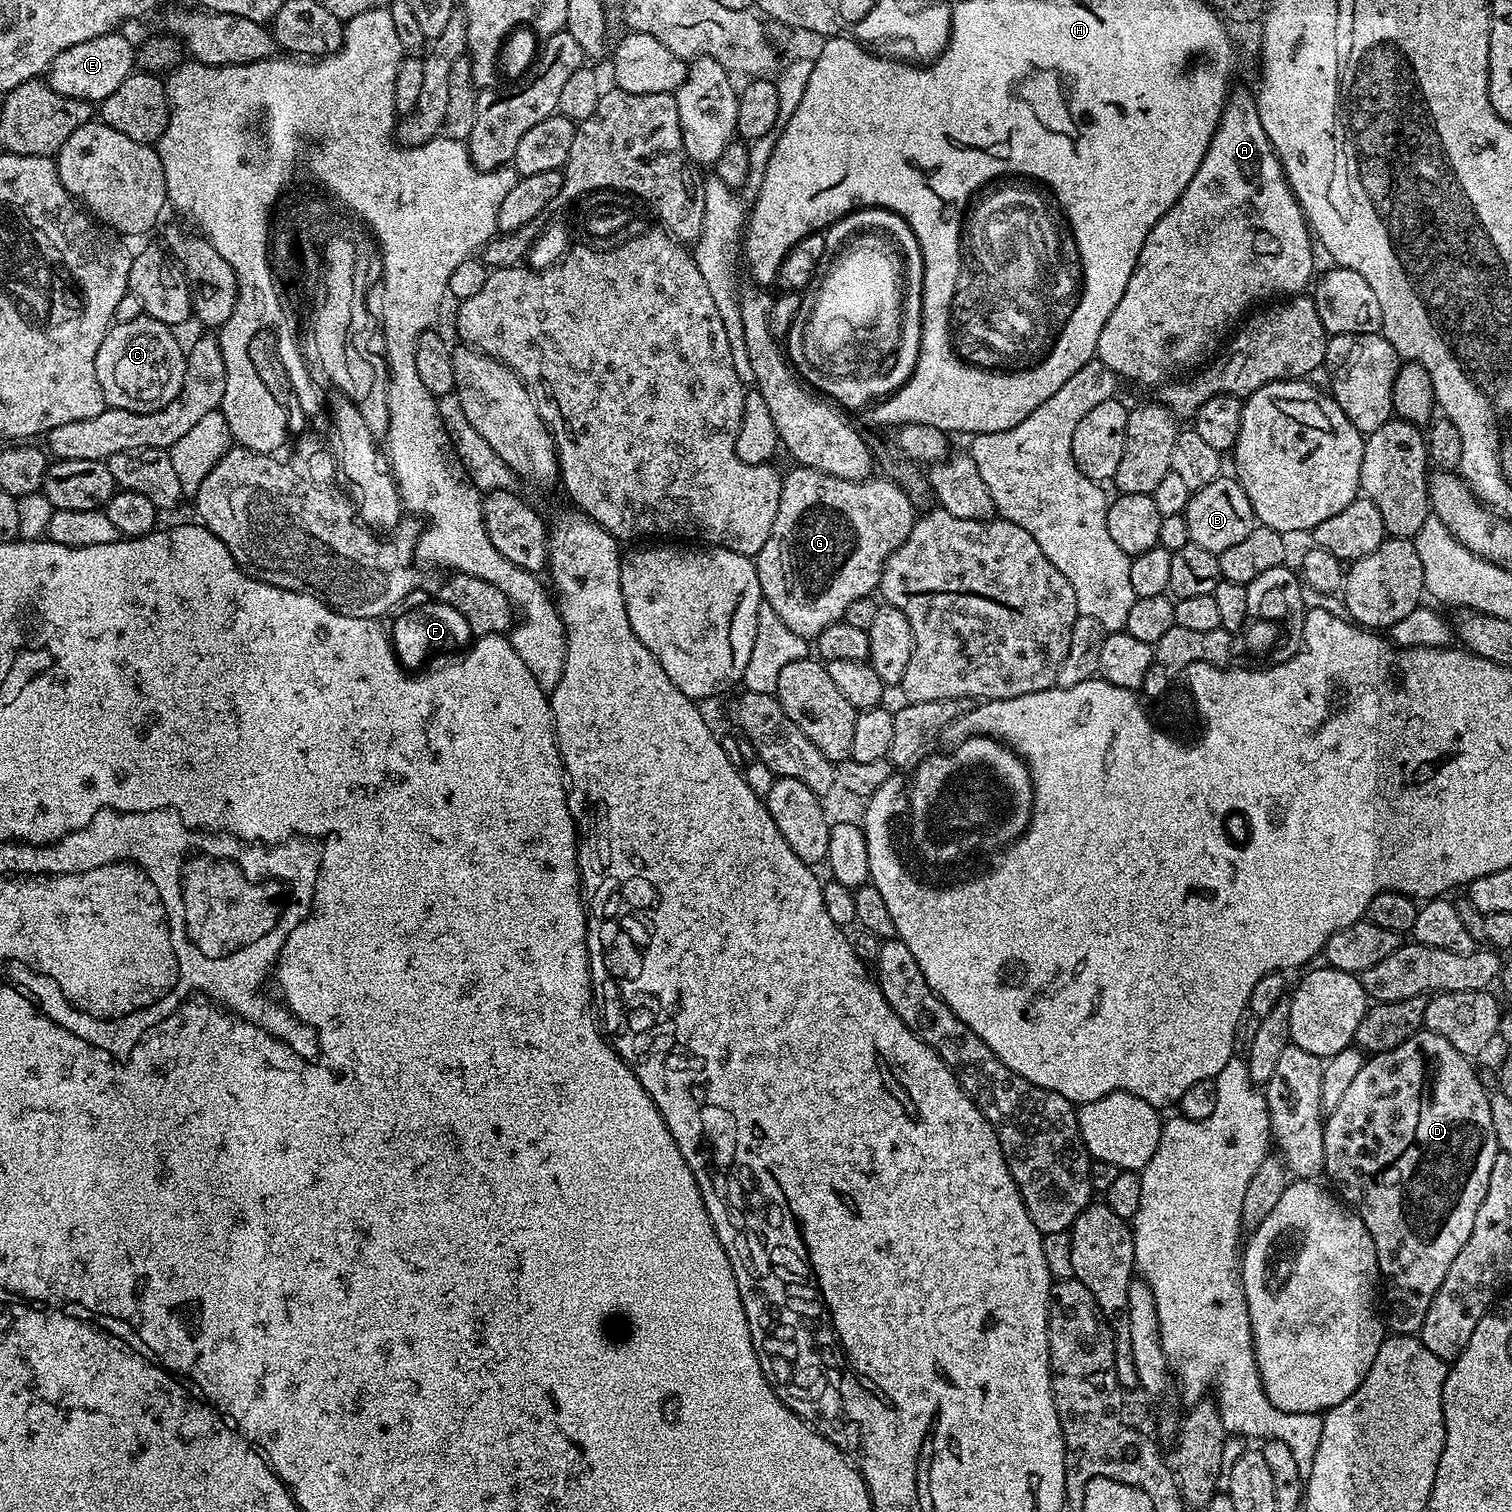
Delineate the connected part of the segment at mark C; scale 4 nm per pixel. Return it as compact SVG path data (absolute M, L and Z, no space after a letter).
M139 315L133 320L122 321L121 319L109 328L106 338L102 338L102 346L98 346L96 373L98 386L102 386L102 394L107 407L135 412L153 412L165 408L178 394L184 381L186 348L185 345L180 345L179 338L172 333L175 331L169 325L158 322L150 315Z

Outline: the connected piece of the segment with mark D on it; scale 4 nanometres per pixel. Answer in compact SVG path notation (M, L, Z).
M1421 1030L1406 1038L1402 1046L1394 1046L1394 1050L1369 1055L1362 1070L1358 1070L1354 1082L1347 1088L1342 1102L1338 1102L1338 1110L1327 1113L1324 1121L1323 1175L1328 1176L1327 1183L1338 1193L1339 1199L1362 1218L1370 1238L1374 1238L1374 1250L1378 1254L1382 1277L1382 1300L1383 1303L1384 1300L1388 1303L1389 1308L1388 1316L1386 1312L1386 1328L1392 1334L1419 1333L1426 1318L1426 1310L1430 1310L1430 1302L1434 1302L1434 1294L1438 1294L1438 1286L1442 1286L1442 1278L1446 1278L1446 1270L1450 1270L1450 1262L1454 1262L1454 1258L1458 1258L1458 1250L1466 1246L1466 1238L1470 1238L1474 1230L1474 1214L1478 1214L1478 1206L1482 1206L1482 1198L1486 1198L1486 1186L1490 1182L1490 1170L1494 1167L1498 1149L1494 1122L1490 1118L1490 1092L1489 1089L1484 1089L1484 1084L1480 1081L1479 1074L1472 1069L1472 1064L1473 1061L1454 1050L1454 1046L1446 1042L1446 1038Z

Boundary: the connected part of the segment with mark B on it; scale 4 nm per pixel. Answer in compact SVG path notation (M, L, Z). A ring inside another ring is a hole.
M1222 474L1214 482L1195 489L1182 515L1189 541L1217 554L1244 541L1246 534L1250 534L1250 530L1258 526L1256 515L1250 506L1250 498L1246 498L1246 490L1239 480L1228 474Z

